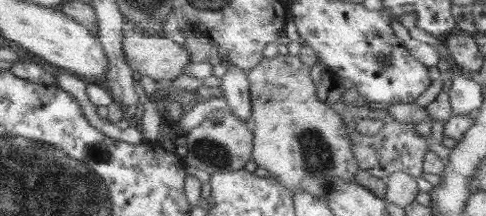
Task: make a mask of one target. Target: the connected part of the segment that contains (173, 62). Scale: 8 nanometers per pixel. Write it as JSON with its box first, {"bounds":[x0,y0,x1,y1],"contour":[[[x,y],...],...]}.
{"bounds":[123,22,191,81],"contour":[[[128,22],[123,44],[133,71],[147,75],[155,81],[173,81],[183,74],[183,69],[191,64],[190,54],[168,36],[147,36],[146,32],[134,28]]]}

